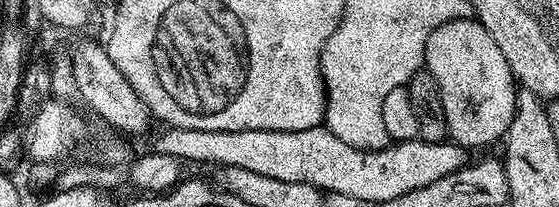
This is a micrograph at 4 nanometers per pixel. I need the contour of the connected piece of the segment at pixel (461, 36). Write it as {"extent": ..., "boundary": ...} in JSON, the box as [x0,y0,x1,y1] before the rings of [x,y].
{"extent":[424,18,519,149],"boundary":[[[476,18],[452,19],[431,33],[425,42],[424,70],[441,91],[448,138],[460,147],[474,149],[504,140],[515,115],[519,84],[507,65],[495,37]]]}

